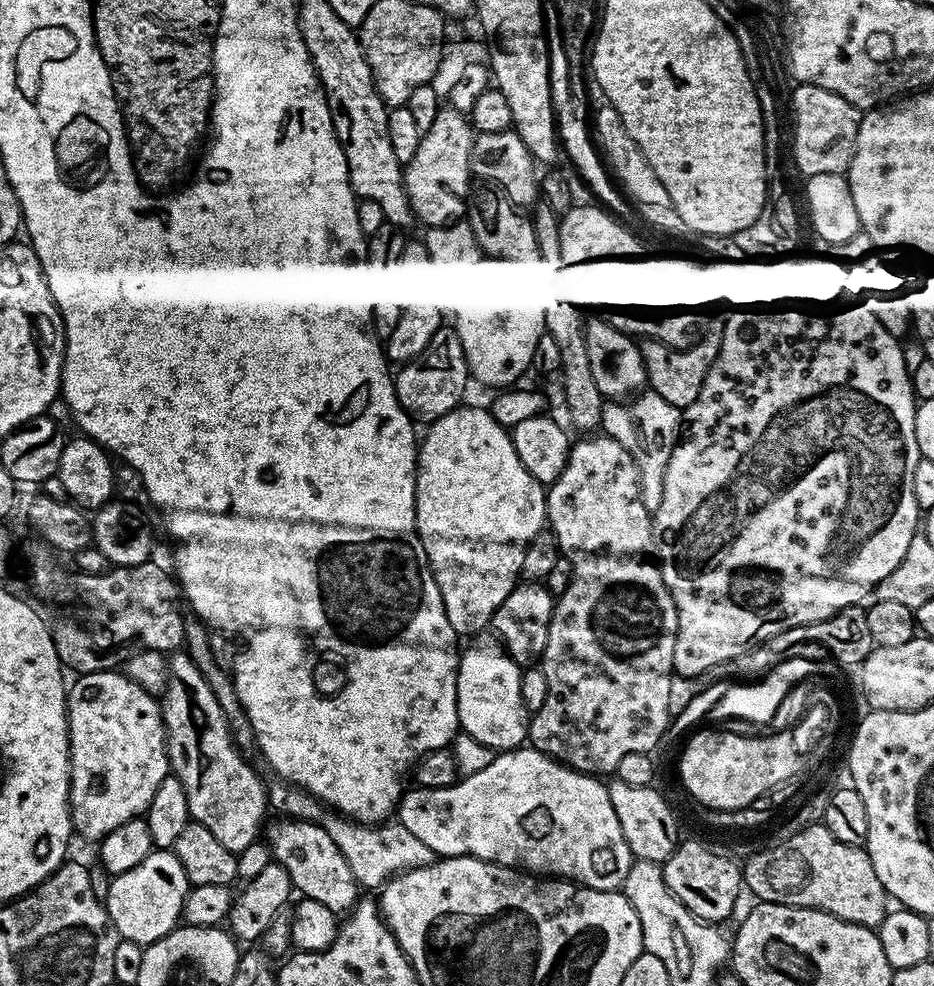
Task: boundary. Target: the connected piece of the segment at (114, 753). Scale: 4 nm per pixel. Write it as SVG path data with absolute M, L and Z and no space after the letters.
M120 670L85 672L67 693L68 754L72 762L72 781L68 792L68 806L72 809L72 827L77 833L89 836L93 842L103 840L110 830L122 822L135 820L142 806L154 798L158 786L170 774L168 766L168 738L164 731L162 704L138 682Z

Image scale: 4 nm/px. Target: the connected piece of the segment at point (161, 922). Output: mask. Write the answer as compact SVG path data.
M154 850L134 870L111 877L106 907L120 939L147 946L173 932L181 923L189 887L186 870L171 850Z

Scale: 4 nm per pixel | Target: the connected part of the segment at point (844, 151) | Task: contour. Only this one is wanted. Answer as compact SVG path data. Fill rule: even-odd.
M801 84L795 85L796 93L792 96L792 120L796 125L792 128L792 156L796 159L796 168L801 172L804 178L813 176L814 174L844 174L847 173L848 167L852 164L852 155L856 149L856 139L858 138L858 130L860 129L860 118L862 115L861 109L854 107L850 102L846 102L846 98L841 96L833 96L831 94L821 94L822 89L813 84Z

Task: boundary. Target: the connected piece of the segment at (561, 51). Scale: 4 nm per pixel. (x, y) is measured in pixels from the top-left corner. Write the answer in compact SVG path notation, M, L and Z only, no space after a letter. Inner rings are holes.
M552 18L552 19L549 19L549 20L547 21L547 24L546 24L546 39L547 39L547 42L548 42L548 77L550 78L550 86L552 87L552 106L553 106L553 108L556 109L556 119L557 119L557 121L558 121L558 135L559 135L559 137L560 137L560 139L561 139L561 141L562 141L562 148L563 148L563 151L566 153L566 156L567 156L567 152L568 152L569 158L572 159L574 163L576 163L576 168L577 168L577 170L580 171L581 174L584 175L586 179L588 179L588 184L589 184L589 186L592 187L593 190L596 191L597 194L600 195L601 198L605 200L605 202L603 201L603 203L604 203L605 205L607 205L607 207L608 207L609 209L616 208L616 207L618 207L619 204L620 204L620 196L621 196L621 193L620 193L619 191L617 191L618 193L616 193L615 190L612 189L613 181L610 179L609 173L606 171L605 165L602 163L601 157L598 155L598 152L597 152L597 156L598 156L598 157L596 157L596 152L595 152L594 149L592 149L592 140L593 140L593 137L590 135L590 128L589 128L589 125L588 125L588 128L587 128L587 126L584 125L584 120L583 120L583 118L580 117L580 116L576 116L576 108L575 108L574 105L572 105L572 87L574 87L574 81L573 81L573 79L572 79L572 75L570 74L570 66L568 65L568 59L566 58L566 50L564 49L564 39L562 39L561 36L560 36L560 21L559 21L559 19Z

